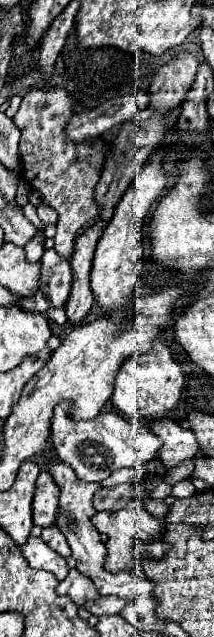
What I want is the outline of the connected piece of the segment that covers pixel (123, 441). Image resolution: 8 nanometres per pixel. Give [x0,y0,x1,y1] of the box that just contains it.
[51,401,161,481]

